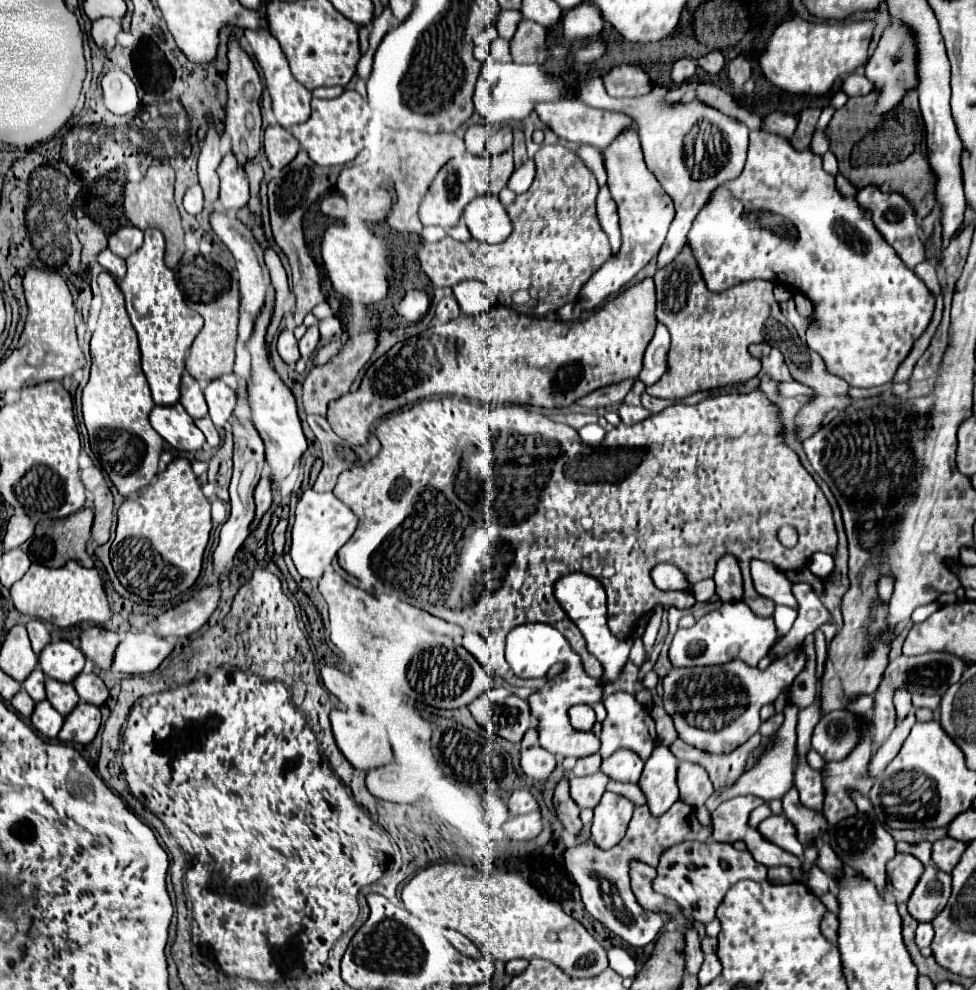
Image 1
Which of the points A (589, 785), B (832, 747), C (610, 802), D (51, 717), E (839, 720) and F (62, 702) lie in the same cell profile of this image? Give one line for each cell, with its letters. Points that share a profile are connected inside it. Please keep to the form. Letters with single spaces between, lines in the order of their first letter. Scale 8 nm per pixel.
A
B E
C
D
F

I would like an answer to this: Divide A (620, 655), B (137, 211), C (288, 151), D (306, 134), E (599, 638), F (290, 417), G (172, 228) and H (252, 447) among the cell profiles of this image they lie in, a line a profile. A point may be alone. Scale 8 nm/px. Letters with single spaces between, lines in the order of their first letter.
A E
B G
C
D
F
H

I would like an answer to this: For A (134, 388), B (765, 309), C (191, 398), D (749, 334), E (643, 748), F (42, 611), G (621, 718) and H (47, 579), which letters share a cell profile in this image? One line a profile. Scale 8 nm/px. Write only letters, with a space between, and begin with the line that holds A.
A
B D
C
E G
F H

